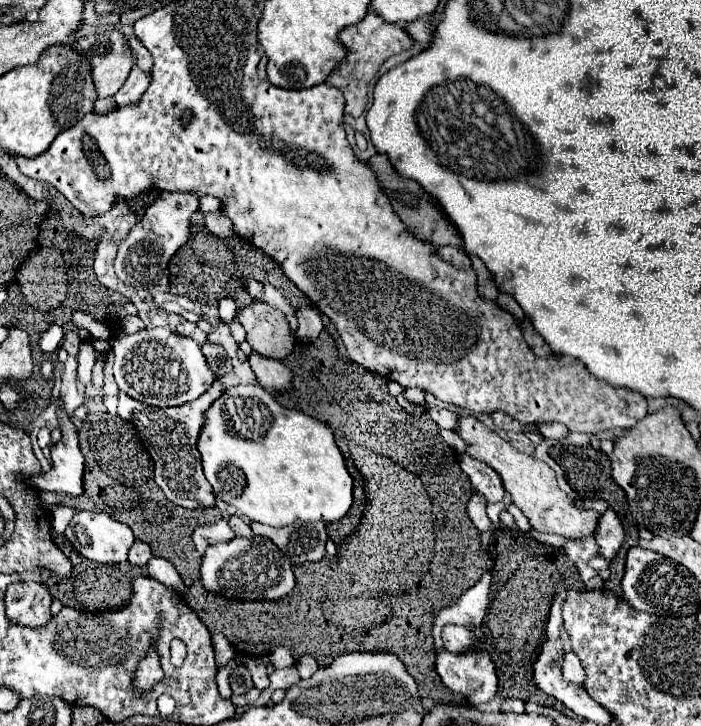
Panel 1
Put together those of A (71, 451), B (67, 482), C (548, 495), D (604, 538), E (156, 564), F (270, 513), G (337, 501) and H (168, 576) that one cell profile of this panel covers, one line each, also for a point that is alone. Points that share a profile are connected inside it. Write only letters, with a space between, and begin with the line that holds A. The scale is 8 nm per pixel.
A B
C
D
E H
F G

